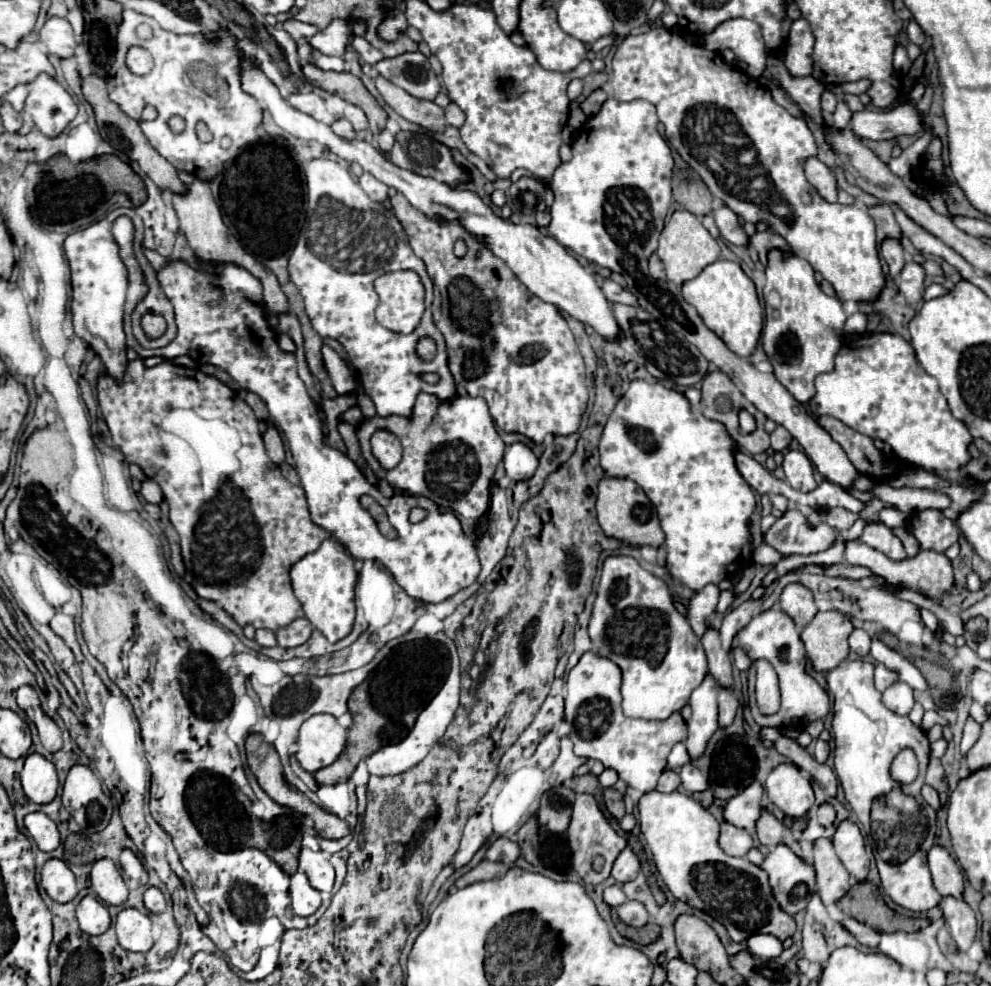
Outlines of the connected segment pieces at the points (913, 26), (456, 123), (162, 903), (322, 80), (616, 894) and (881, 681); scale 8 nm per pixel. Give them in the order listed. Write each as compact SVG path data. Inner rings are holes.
M910 20L908 28L906 28L906 34L908 34L910 42L914 42L914 44L918 44L918 46L922 46L922 44L924 44L924 40L926 40L926 36L924 36L922 28L920 28L914 20Z
M450 102L446 108L444 108L444 112L446 112L446 122L450 124L450 126L454 126L454 128L460 128L462 124L464 124L464 116L462 116L462 110L454 104L454 102Z
M148 888L146 894L144 894L144 906L152 912L152 914L158 914L166 908L166 900L164 900L164 894L158 890L158 888Z
M304 64L302 72L306 80L312 86L318 86L330 94L336 94L344 98L350 104L360 106L368 120L370 120L370 130L374 134L380 134L386 124L386 110L376 102L376 98L366 90L362 80L350 72L324 72L316 68L314 64Z
M614 884L614 886L608 886L608 888L604 890L604 902L606 902L610 908L616 908L616 906L620 906L620 904L626 902L626 896L624 896L622 888L620 888L618 884Z
M876 664L874 682L876 682L876 688L878 688L880 692L884 692L890 684L894 684L894 682L898 682L898 680L900 680L900 678L898 678L898 672L888 670L884 664Z

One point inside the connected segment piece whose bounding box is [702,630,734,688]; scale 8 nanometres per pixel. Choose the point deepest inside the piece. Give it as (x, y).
(719, 664)

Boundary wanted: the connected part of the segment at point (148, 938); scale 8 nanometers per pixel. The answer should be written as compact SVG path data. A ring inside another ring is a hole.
M126 908L116 918L118 944L130 952L148 952L154 944L152 922L136 908Z

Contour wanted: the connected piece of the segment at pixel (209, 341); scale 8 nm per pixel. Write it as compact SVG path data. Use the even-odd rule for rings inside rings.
M170 260L168 266L158 272L158 280L174 304L178 336L164 348L144 350L140 346L136 352L140 358L192 356L200 364L208 362L224 368L240 384L240 388L256 392L266 402L270 418L288 440L314 524L324 528L334 542L342 544L354 560L380 562L408 596L426 604L440 604L478 578L480 560L476 544L464 534L456 514L440 512L440 508L424 496L382 496L382 492L364 478L364 474L346 454L324 446L322 420L318 416L316 404L296 372L294 354L286 354L278 348L276 332L264 318L262 284L252 274L234 264L224 264L224 274L212 276L204 270L194 270L184 262ZM362 494L370 494L386 510L390 524L398 532L396 540L388 540L378 532L370 512L360 506ZM414 506L426 508L430 512L418 524L410 524L408 520L408 514Z

